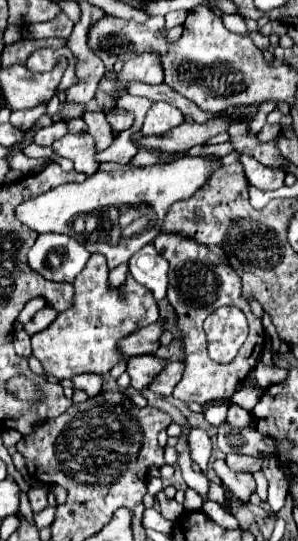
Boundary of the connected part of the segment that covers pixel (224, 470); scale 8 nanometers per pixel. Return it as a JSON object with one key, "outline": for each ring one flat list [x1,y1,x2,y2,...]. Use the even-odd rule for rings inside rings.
{"outline":[[217,459,213,463,215,473,219,475,219,479,223,481,223,485,237,495,243,501,249,501,249,495,255,491,255,479,251,473,239,473,239,471,231,471,223,459]]}

